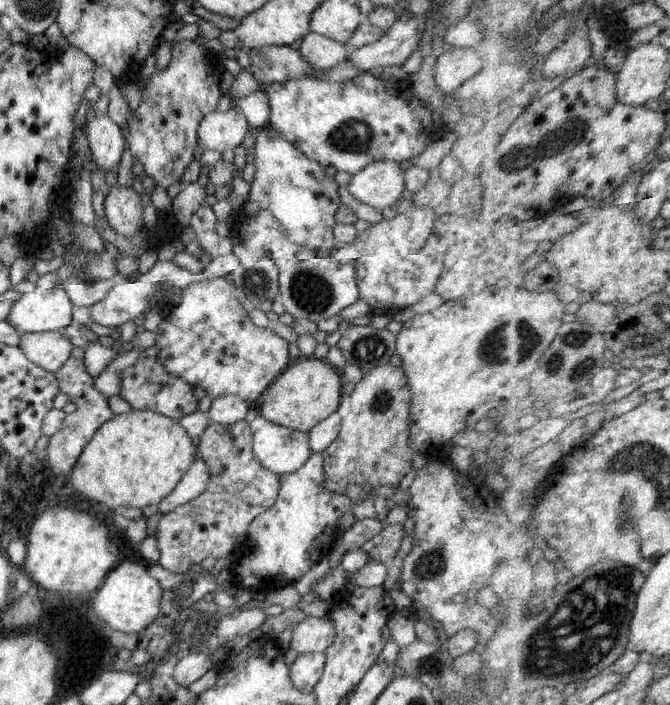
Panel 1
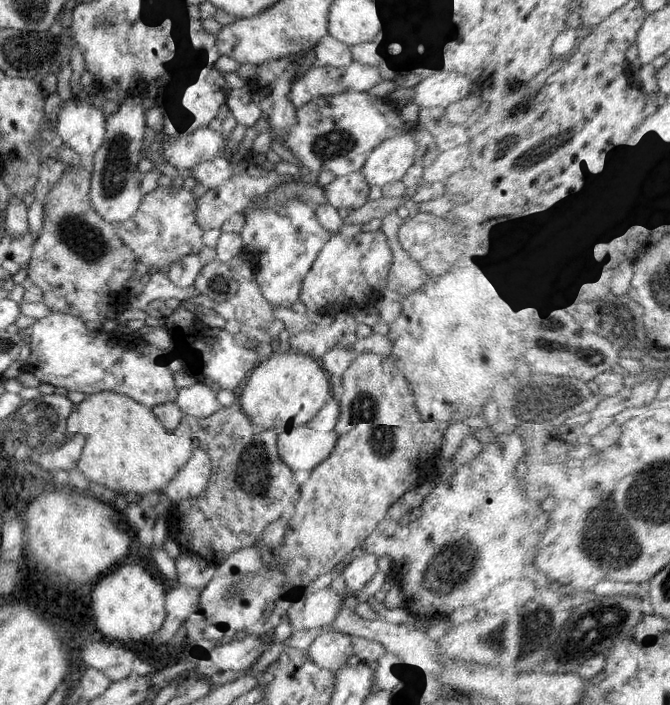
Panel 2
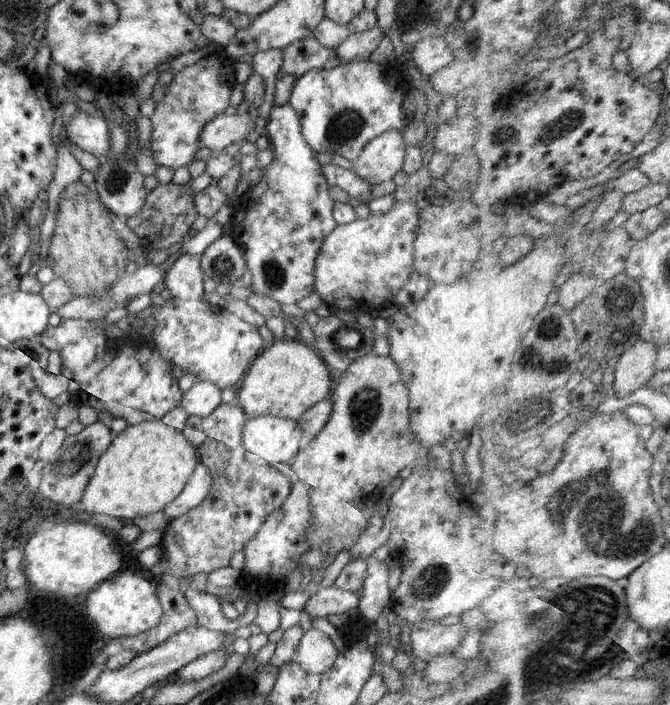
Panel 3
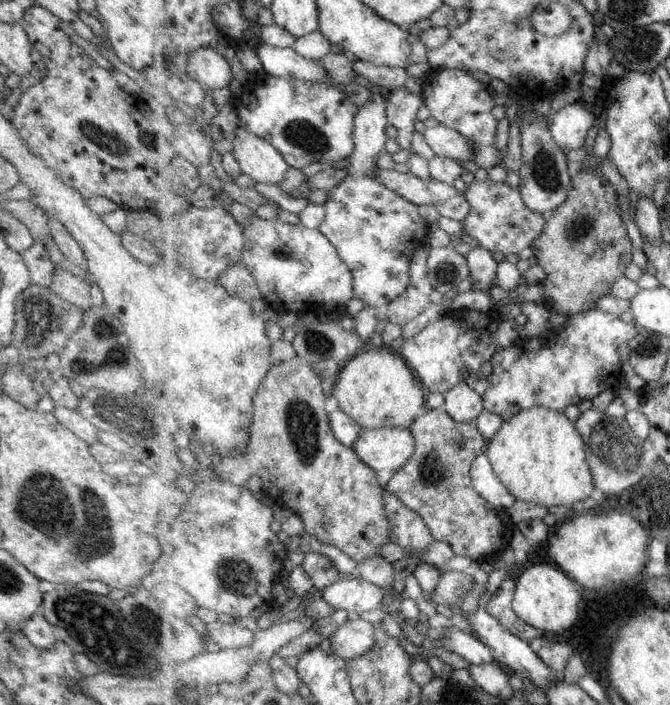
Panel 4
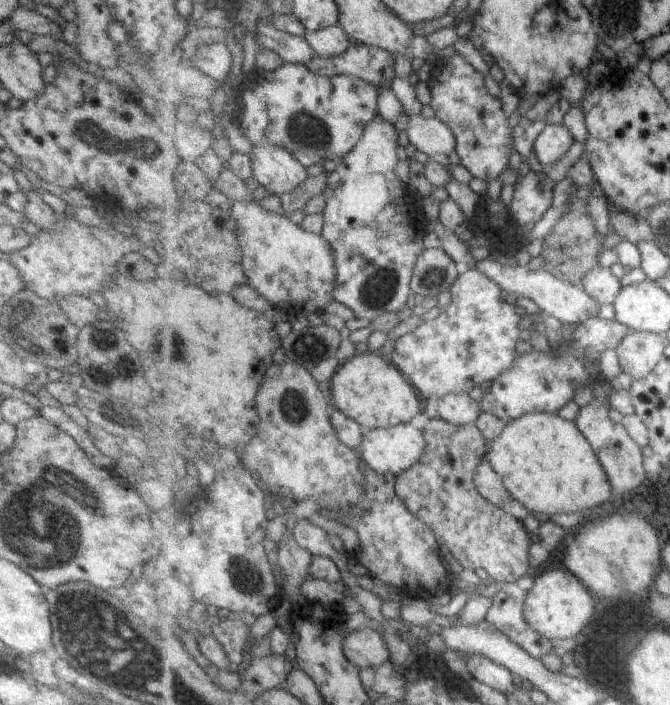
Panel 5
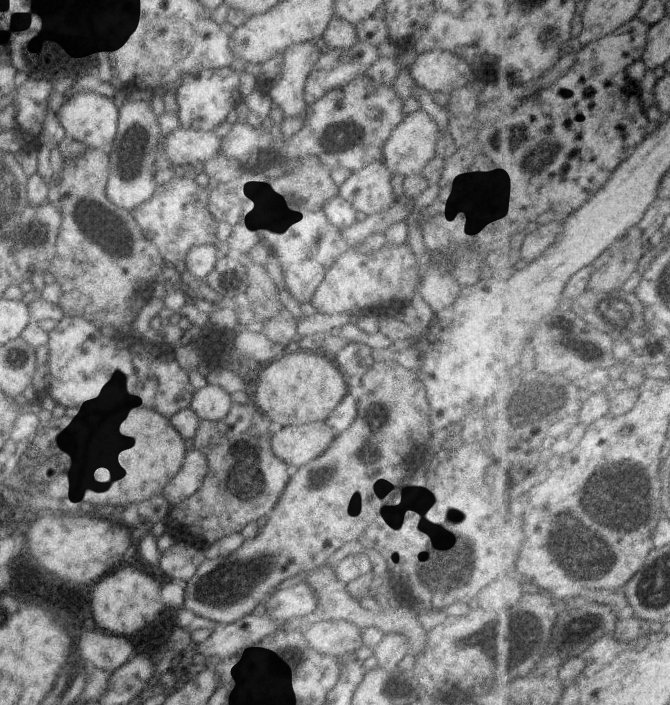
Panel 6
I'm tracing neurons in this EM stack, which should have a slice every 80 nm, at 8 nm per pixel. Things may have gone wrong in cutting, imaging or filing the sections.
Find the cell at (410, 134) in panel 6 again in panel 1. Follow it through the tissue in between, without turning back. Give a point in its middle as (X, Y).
(379, 184)

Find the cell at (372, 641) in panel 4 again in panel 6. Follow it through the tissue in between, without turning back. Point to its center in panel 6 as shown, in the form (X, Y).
(333, 637)

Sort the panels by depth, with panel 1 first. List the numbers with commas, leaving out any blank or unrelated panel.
1, 5, 3, 4, 2, 6

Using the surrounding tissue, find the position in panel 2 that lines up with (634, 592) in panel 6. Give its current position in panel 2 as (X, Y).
(658, 586)

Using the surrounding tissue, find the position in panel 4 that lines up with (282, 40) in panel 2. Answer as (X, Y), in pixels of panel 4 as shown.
(361, 41)

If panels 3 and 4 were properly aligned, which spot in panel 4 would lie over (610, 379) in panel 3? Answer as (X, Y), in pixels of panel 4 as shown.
(31, 383)

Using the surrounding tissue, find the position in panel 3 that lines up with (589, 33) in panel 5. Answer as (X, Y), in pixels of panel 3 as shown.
(49, 26)

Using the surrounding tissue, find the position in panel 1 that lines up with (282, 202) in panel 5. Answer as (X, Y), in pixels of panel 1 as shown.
(376, 213)

